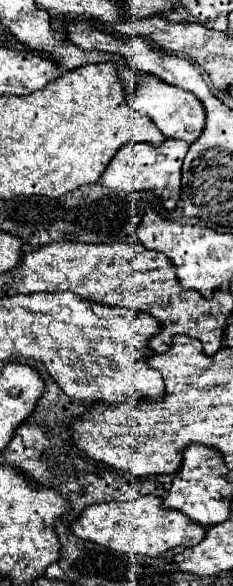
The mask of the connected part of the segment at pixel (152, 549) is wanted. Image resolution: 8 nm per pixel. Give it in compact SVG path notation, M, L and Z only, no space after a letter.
M144 495L128 503L110 501L100 505L90 505L82 511L78 521L72 525L72 533L76 537L94 541L98 545L104 545L108 549L120 551L120 553L132 553L132 555L160 555L168 549L174 549L178 545L182 547L194 547L198 545L204 535L206 527L192 521L180 511L172 511L162 507L160 497Z

